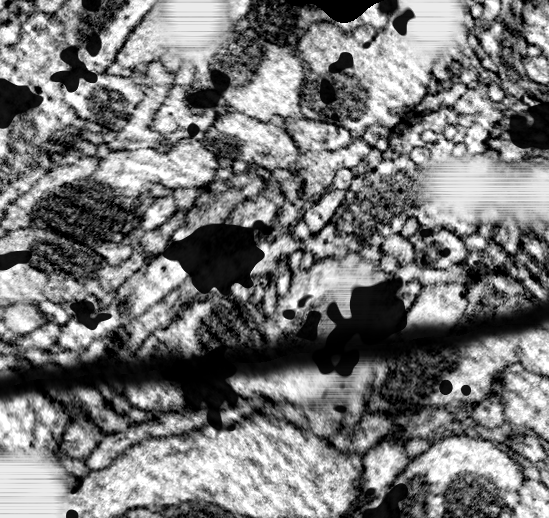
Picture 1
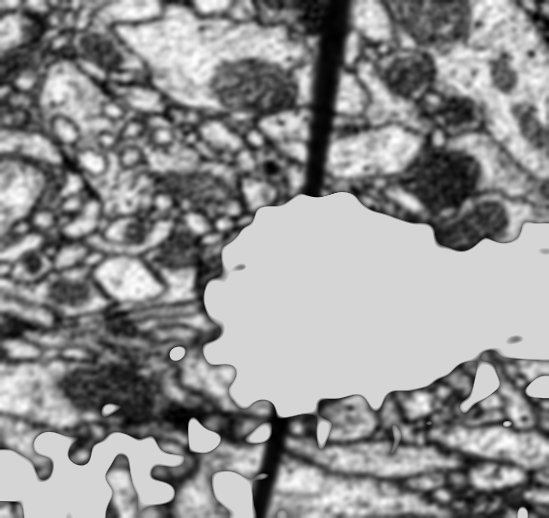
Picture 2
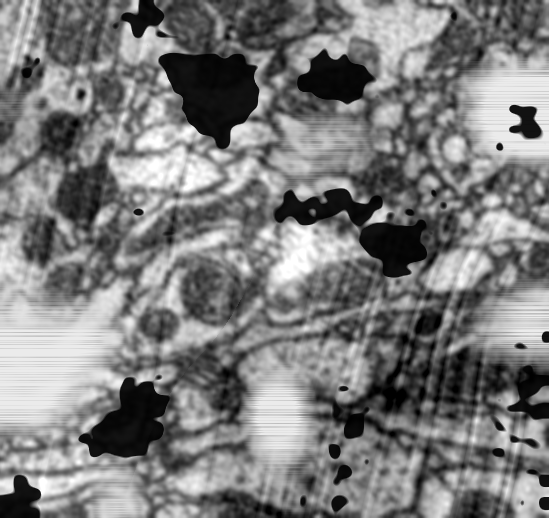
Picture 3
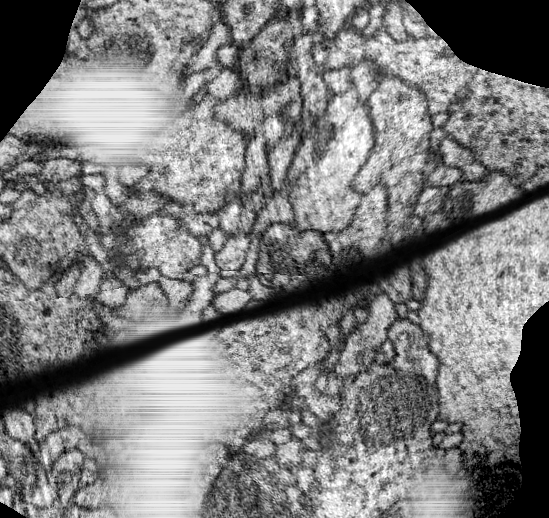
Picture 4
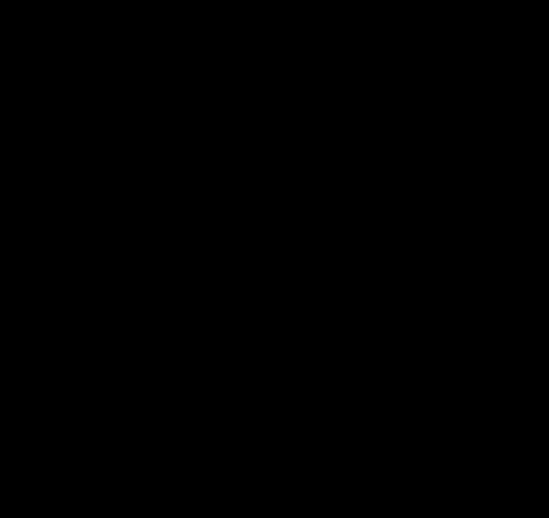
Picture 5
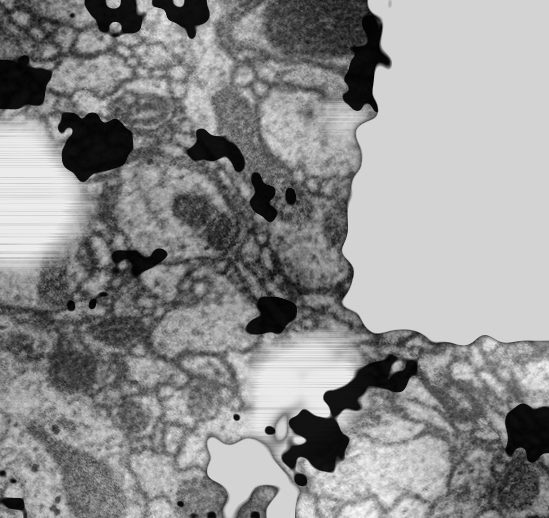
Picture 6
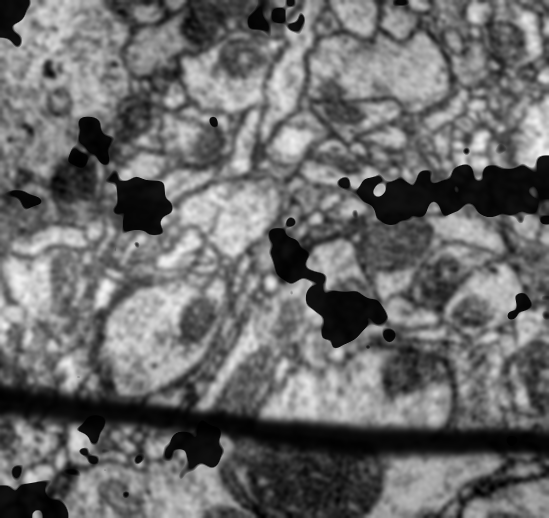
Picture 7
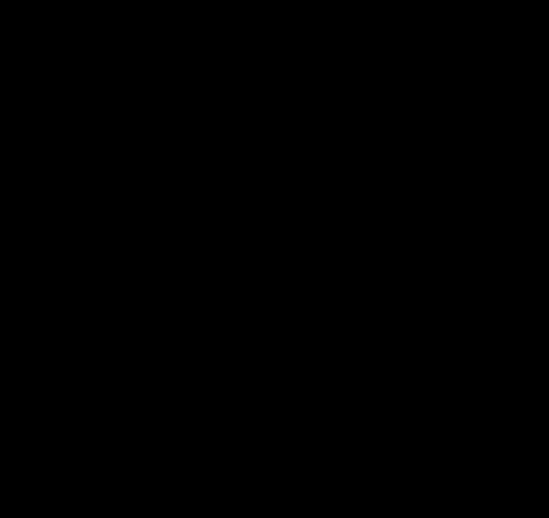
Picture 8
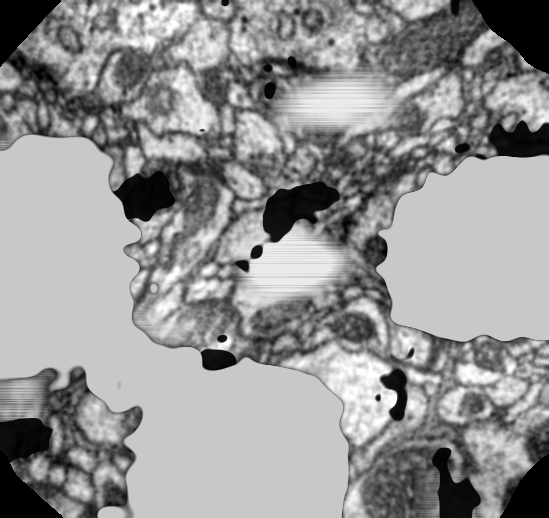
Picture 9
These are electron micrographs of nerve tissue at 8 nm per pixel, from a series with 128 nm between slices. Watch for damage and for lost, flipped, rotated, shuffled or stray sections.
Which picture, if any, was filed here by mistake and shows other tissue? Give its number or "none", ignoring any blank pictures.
4

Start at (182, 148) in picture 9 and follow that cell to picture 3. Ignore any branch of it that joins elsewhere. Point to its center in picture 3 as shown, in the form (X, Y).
(252, 187)

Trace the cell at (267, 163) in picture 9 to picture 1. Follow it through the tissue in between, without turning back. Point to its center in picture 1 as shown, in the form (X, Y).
(188, 112)

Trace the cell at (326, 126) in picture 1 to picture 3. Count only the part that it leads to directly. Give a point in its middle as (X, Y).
(245, 134)

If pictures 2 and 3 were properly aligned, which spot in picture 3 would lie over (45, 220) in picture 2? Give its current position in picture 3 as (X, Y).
(537, 210)

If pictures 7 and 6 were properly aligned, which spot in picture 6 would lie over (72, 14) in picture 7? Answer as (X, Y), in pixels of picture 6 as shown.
(85, 503)

